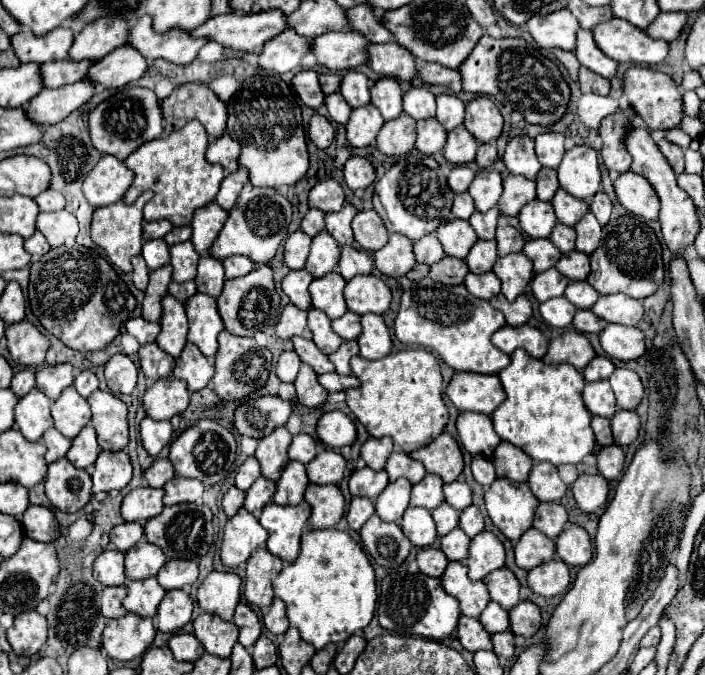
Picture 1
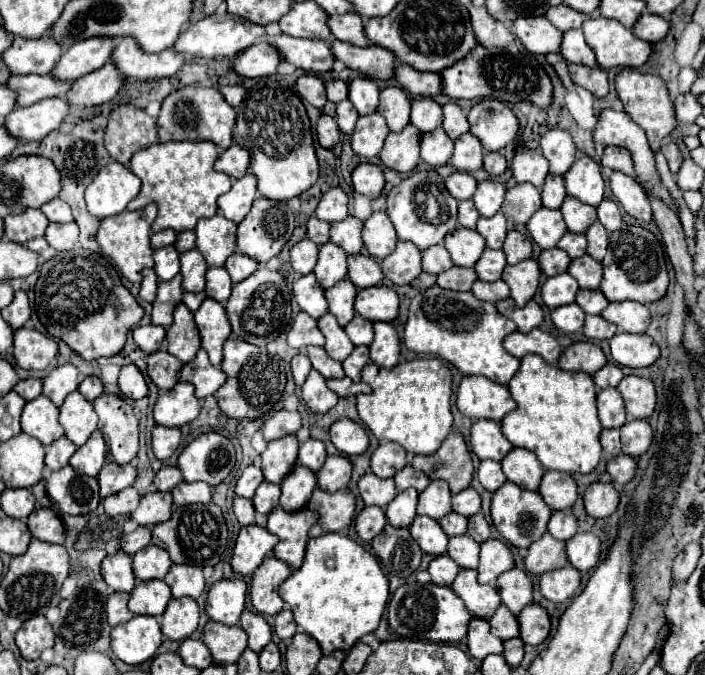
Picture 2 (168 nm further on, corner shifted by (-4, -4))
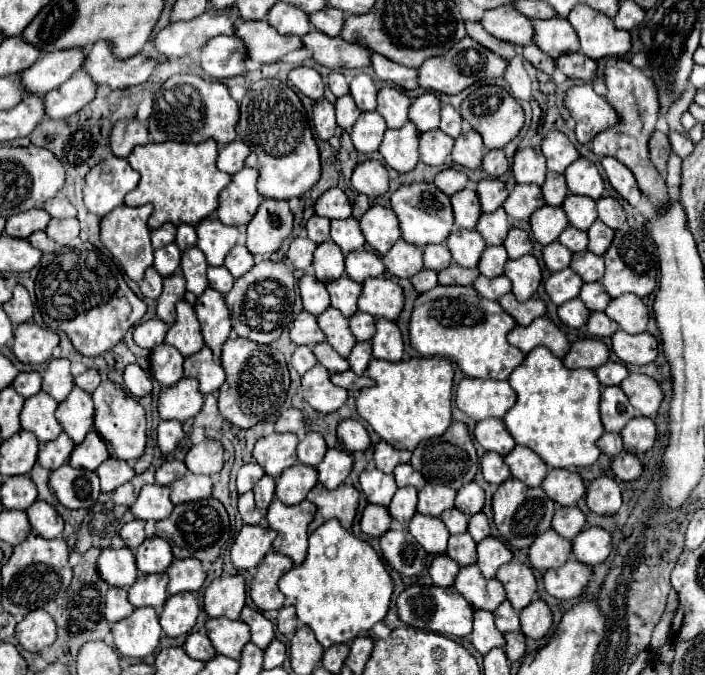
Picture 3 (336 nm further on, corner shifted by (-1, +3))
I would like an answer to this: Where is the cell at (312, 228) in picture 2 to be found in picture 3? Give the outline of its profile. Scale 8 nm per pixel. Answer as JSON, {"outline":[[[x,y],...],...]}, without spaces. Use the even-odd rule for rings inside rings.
{"outline":[[[312,215],[310,221],[306,223],[306,233],[308,233],[308,239],[312,239],[314,243],[328,241],[330,239],[330,219]]]}

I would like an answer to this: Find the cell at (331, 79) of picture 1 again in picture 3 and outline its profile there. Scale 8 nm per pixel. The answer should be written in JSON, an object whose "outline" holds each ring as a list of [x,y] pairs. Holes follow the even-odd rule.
{"outline":[[[332,73],[332,75],[328,77],[328,87],[330,87],[330,91],[332,91],[336,97],[342,97],[342,95],[348,93],[348,83],[346,83],[346,79],[344,79],[342,73]]]}

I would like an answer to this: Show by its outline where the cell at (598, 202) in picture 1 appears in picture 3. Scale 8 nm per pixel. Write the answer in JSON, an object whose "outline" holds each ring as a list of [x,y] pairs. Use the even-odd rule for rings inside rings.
{"outline":[[[602,197],[596,203],[598,203],[598,217],[608,227],[618,229],[626,221],[626,213],[624,213],[624,209],[622,209],[622,205],[620,205],[618,199],[614,199],[614,197]]]}

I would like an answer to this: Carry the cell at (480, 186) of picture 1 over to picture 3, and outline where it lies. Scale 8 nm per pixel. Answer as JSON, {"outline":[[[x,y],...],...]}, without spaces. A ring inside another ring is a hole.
{"outline":[[[490,177],[482,179],[478,183],[476,191],[478,191],[478,197],[480,197],[484,213],[492,213],[492,211],[500,209],[502,203],[506,201],[506,197],[508,197],[506,185],[500,179],[490,179]]]}

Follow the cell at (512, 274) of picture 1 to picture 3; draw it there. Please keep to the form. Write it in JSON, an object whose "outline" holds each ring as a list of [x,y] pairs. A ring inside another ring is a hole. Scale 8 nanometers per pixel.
{"outline":[[[530,253],[520,259],[514,259],[514,261],[508,259],[504,275],[512,281],[512,293],[516,295],[518,301],[528,301],[536,293],[536,289],[542,281],[540,265],[538,265],[536,257]]]}

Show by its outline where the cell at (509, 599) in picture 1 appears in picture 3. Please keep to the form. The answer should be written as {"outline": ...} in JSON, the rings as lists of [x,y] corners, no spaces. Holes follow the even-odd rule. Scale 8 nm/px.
{"outline":[[[512,561],[498,569],[496,579],[504,585],[506,597],[516,611],[522,611],[536,593],[536,577],[532,569],[524,563]]]}

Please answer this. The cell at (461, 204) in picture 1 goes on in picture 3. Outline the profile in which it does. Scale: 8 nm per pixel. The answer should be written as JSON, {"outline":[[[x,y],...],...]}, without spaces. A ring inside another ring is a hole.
{"outline":[[[466,187],[466,189],[458,191],[458,193],[454,193],[450,197],[450,203],[452,203],[456,227],[474,229],[478,219],[480,219],[480,215],[482,215],[478,193],[472,187]]]}

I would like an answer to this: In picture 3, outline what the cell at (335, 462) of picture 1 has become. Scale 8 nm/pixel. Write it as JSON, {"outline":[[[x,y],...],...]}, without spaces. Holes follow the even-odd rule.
{"outline":[[[328,449],[322,463],[316,467],[318,469],[318,481],[326,489],[336,489],[350,475],[352,463],[354,463],[354,457],[348,451]]]}

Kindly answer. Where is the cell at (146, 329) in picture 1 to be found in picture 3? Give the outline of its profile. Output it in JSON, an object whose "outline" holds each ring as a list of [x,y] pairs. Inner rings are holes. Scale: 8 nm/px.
{"outline":[[[154,317],[154,319],[144,321],[138,327],[134,327],[134,343],[144,349],[154,349],[156,345],[164,343],[166,331],[168,331],[168,325],[164,321],[160,321],[158,317]]]}

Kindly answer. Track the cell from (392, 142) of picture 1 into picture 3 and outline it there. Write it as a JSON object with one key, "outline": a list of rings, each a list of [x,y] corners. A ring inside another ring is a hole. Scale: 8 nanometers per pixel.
{"outline":[[[408,121],[402,129],[388,129],[380,145],[380,155],[388,167],[398,173],[408,173],[418,163],[418,139],[420,131],[412,121]]]}

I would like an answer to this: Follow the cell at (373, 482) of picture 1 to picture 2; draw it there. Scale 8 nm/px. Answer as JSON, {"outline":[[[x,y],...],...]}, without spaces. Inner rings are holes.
{"outline":[[[367,472],[359,482],[359,494],[365,506],[379,506],[385,508],[397,494],[393,478],[379,478],[373,472]]]}

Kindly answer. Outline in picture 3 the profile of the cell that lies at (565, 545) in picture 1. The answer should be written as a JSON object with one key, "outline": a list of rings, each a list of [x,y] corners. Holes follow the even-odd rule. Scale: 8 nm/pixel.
{"outline":[[[588,527],[576,535],[576,539],[572,541],[572,551],[580,563],[594,567],[610,555],[612,537],[606,529]]]}

